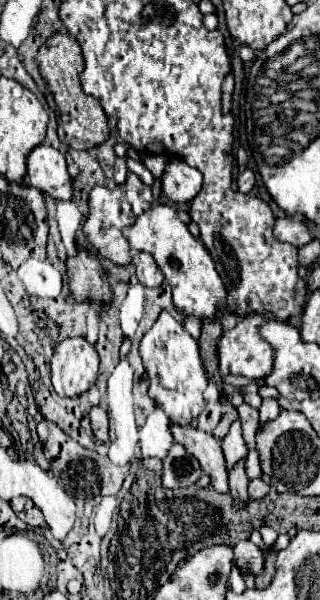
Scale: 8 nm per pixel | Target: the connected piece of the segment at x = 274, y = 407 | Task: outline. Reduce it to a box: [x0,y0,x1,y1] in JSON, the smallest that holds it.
[259,398,281,430]

